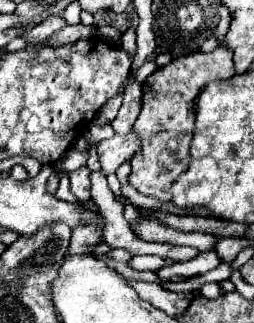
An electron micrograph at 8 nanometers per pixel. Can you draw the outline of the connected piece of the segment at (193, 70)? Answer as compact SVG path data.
M218 46L216 50L204 54L196 52L184 58L174 58L168 66L158 68L142 84L142 112L134 124L134 130L142 138L140 156L130 160L128 184L146 196L154 196L168 202L170 186L180 174L188 170L190 162L190 142L194 136L194 108L200 90L214 80L228 80L234 76L234 62L230 48Z

